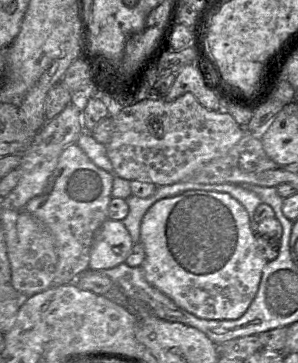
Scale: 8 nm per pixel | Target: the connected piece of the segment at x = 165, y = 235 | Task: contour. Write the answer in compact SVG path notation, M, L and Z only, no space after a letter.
M188 190L162 198L145 213L140 228L146 280L179 307L206 320L240 318L255 298L267 260L261 257L249 215L231 195Z

